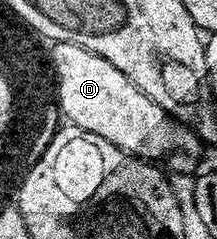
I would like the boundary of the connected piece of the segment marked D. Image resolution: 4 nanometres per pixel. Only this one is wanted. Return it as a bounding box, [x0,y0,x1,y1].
[48,41,200,159]

